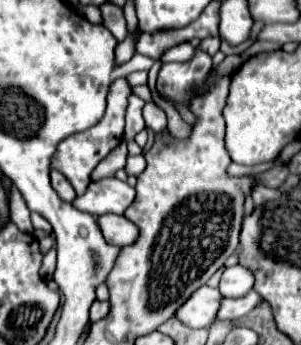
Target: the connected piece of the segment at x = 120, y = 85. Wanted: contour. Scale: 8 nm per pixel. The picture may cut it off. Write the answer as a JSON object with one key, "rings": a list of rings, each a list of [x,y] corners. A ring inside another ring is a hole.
{"rings":[[[124,78],[114,80],[112,88],[108,90],[108,108],[106,108],[104,118],[98,124],[94,124],[92,128],[88,128],[88,132],[72,134],[58,144],[58,150],[52,156],[52,168],[60,170],[70,180],[70,184],[76,190],[76,196],[82,196],[82,192],[86,192],[86,188],[90,184],[90,172],[98,166],[98,162],[102,158],[106,158],[108,152],[120,144],[122,132],[124,132],[124,114],[126,114],[130,94],[132,94],[132,88]]]}

